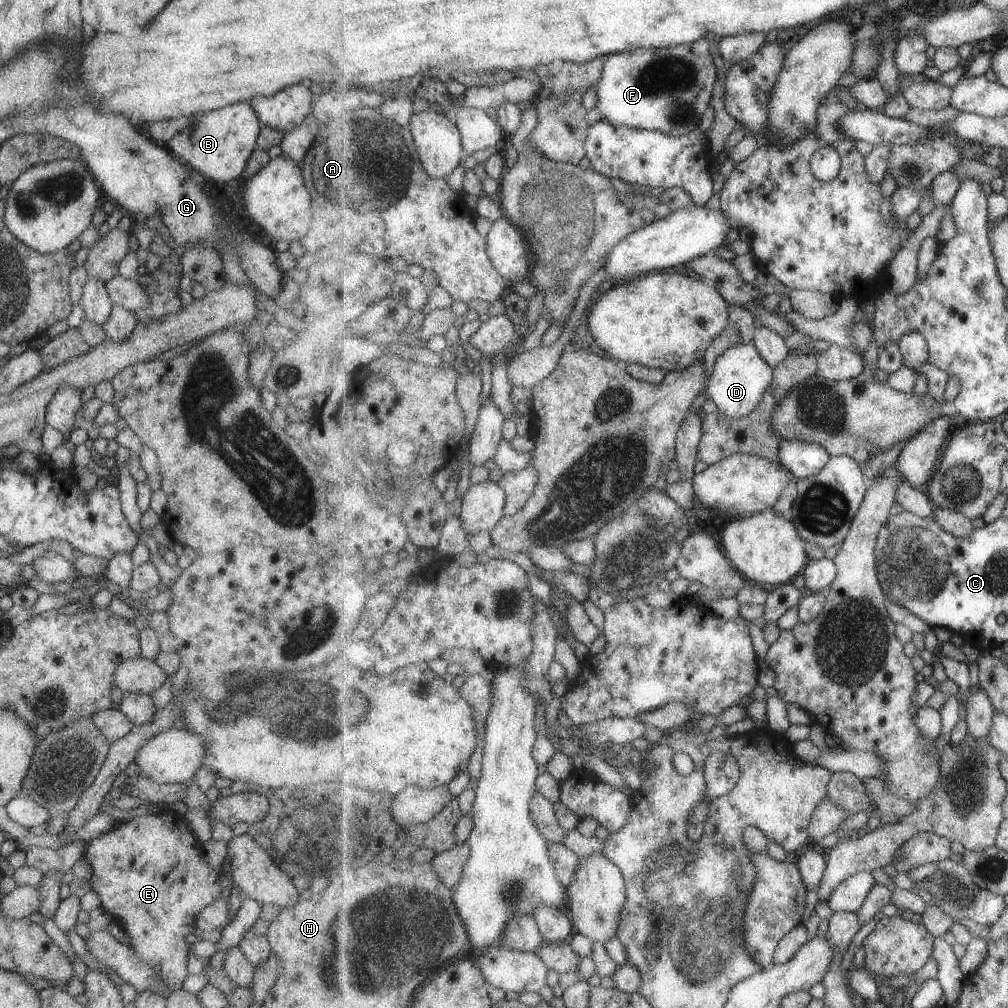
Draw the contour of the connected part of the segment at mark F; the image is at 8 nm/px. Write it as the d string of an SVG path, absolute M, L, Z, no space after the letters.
M705 36L698 42L682 44L674 48L640 50L640 52L630 50L609 56L596 92L597 108L602 114L602 120L636 130L660 130L674 138L688 136L696 131L696 128L706 125L704 116L710 108L710 102L714 98L714 88L718 82L718 68L714 62L714 54L710 50L712 50L712 42Z

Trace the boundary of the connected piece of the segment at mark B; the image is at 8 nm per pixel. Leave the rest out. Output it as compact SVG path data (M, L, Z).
M238 102L228 104L218 110L198 114L197 120L191 130L184 130L167 144L176 158L180 158L184 164L198 170L206 179L215 182L228 183L231 180L238 180L246 169L250 156L256 150L256 140L260 135L261 124L252 110L250 102Z

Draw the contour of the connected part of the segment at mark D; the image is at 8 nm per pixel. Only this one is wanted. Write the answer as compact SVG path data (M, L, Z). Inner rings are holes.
M736 344L720 356L710 382L708 396L724 416L740 420L750 416L760 406L760 402L764 402L768 388L772 388L774 384L775 368L766 361L756 344Z

